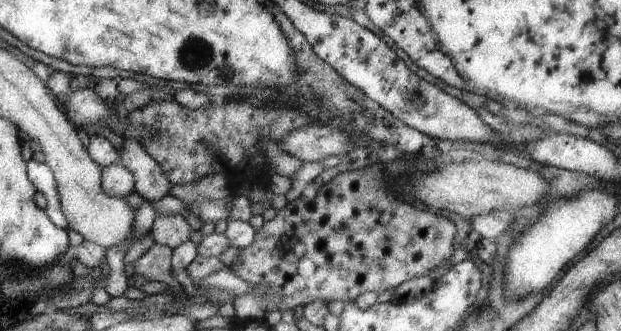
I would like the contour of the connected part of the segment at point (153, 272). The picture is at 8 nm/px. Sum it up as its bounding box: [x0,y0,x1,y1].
[134,242,183,295]

